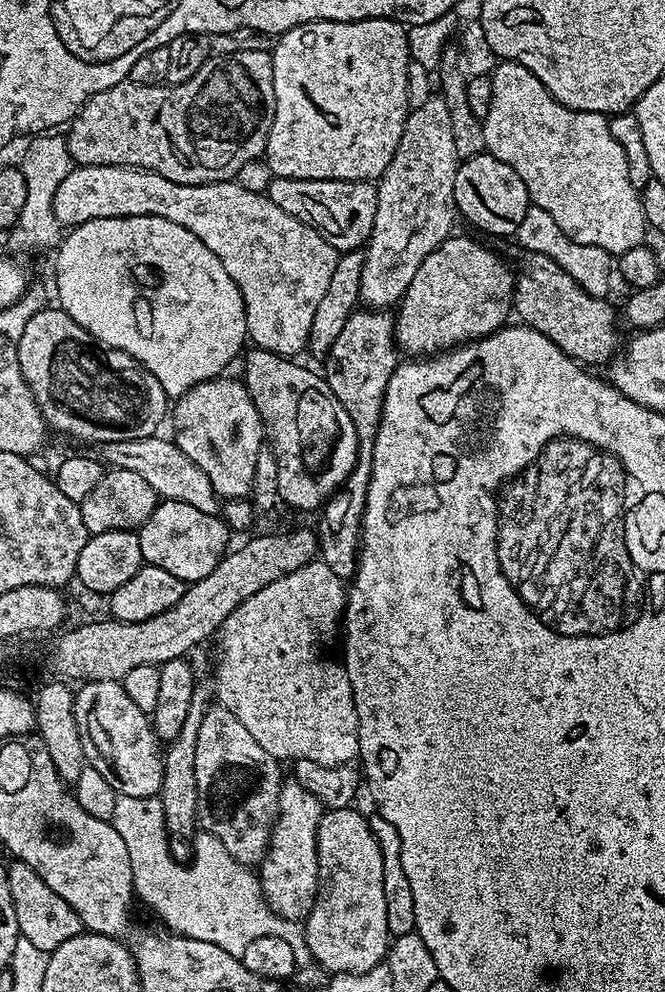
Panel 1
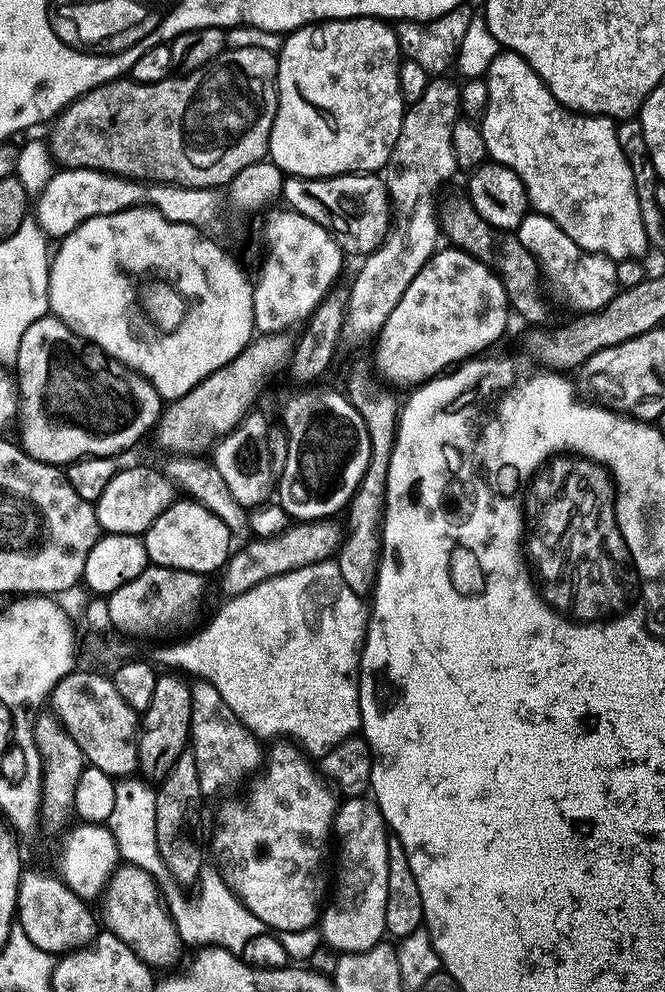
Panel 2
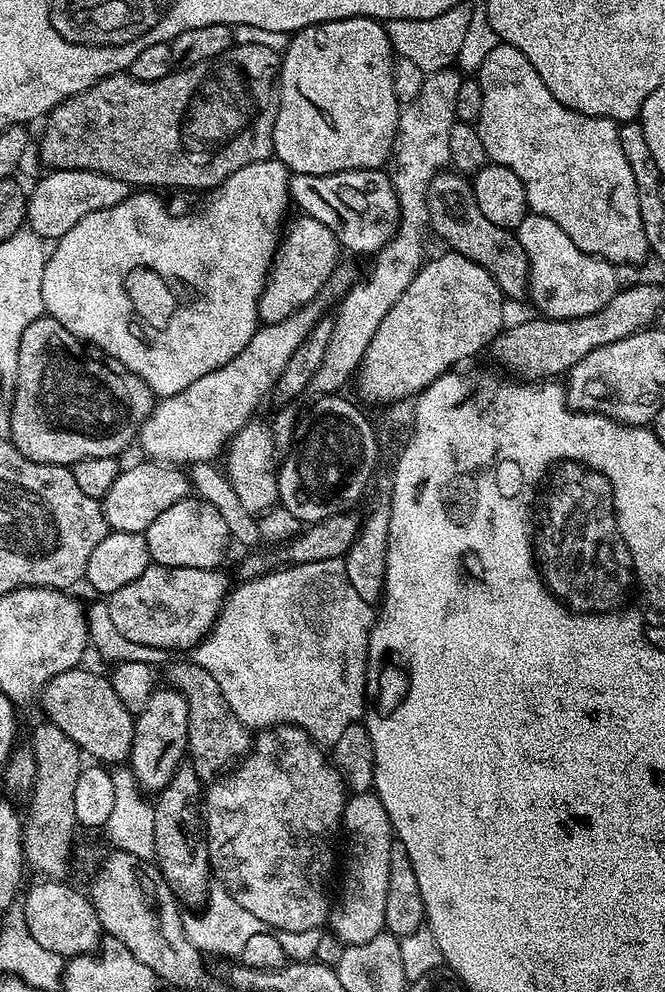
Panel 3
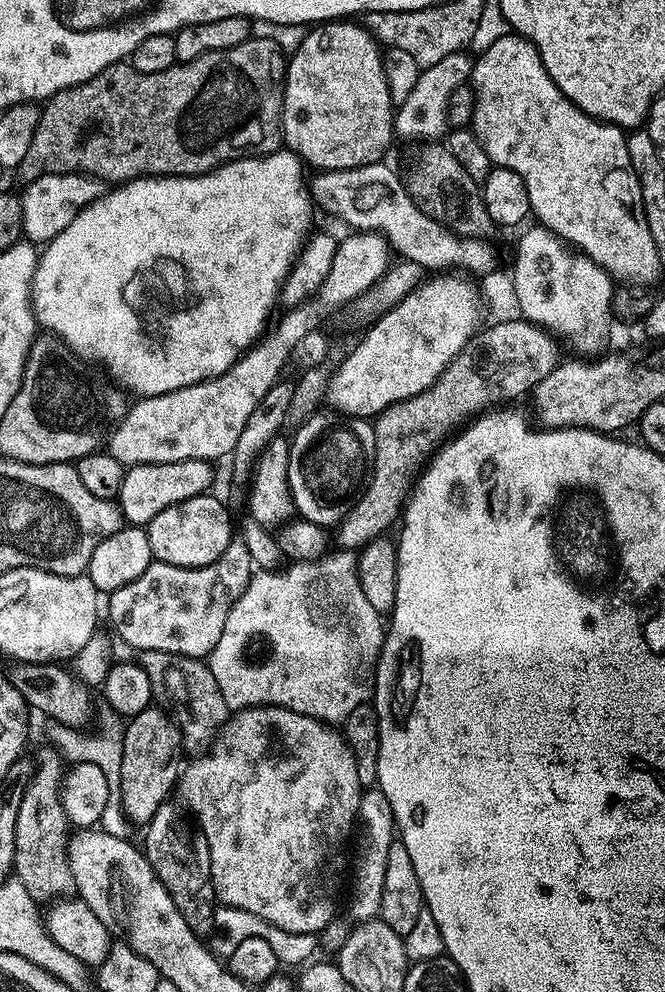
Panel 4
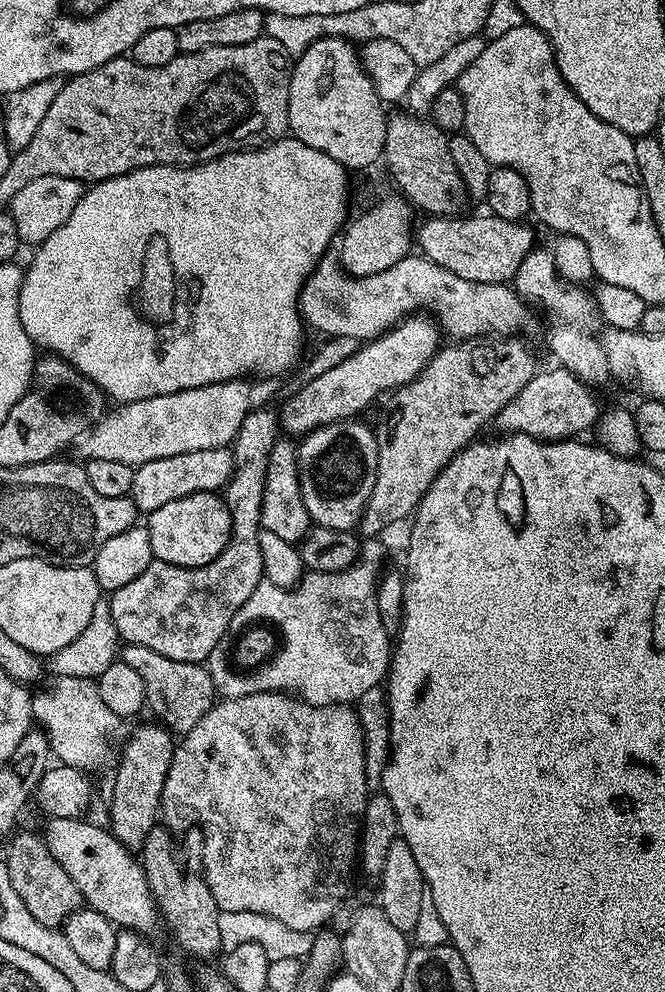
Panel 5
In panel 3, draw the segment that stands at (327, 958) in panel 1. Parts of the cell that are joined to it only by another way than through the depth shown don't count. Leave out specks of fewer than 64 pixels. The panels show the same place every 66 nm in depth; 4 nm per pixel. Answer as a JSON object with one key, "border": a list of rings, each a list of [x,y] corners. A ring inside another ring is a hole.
{"border":[[[375,791],[358,792],[349,795],[344,802],[344,819],[342,821],[343,835],[348,835],[348,845],[342,848],[342,864],[344,860],[344,885],[340,888],[340,908],[333,907],[330,912],[330,932],[341,941],[345,946],[349,944],[361,944],[362,942],[370,942],[370,938],[374,938],[380,932],[385,931],[384,927],[384,911],[386,910],[386,890],[390,886],[390,846],[394,839],[392,823],[390,822],[390,814],[386,814],[386,806],[382,806],[382,802],[376,797]]]}

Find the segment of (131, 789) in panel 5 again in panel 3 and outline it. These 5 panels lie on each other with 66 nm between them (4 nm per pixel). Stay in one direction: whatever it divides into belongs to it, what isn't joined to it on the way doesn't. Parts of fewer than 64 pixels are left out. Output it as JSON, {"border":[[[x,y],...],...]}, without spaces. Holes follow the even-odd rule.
{"border":[[[157,686],[150,694],[150,706],[135,713],[132,749],[126,761],[132,769],[136,786],[145,794],[159,794],[174,778],[180,764],[185,763],[188,750],[188,707],[186,698],[171,686]]]}

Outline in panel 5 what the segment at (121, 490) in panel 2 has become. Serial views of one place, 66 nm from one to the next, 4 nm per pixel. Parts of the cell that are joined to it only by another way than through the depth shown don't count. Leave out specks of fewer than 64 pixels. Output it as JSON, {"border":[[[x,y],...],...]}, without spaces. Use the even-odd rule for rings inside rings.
{"border":[[[227,447],[193,450],[137,467],[130,495],[137,509],[147,514],[158,510],[158,506],[166,506],[166,502],[174,502],[174,498],[186,498],[195,492],[219,493],[231,476],[232,454]]]}

